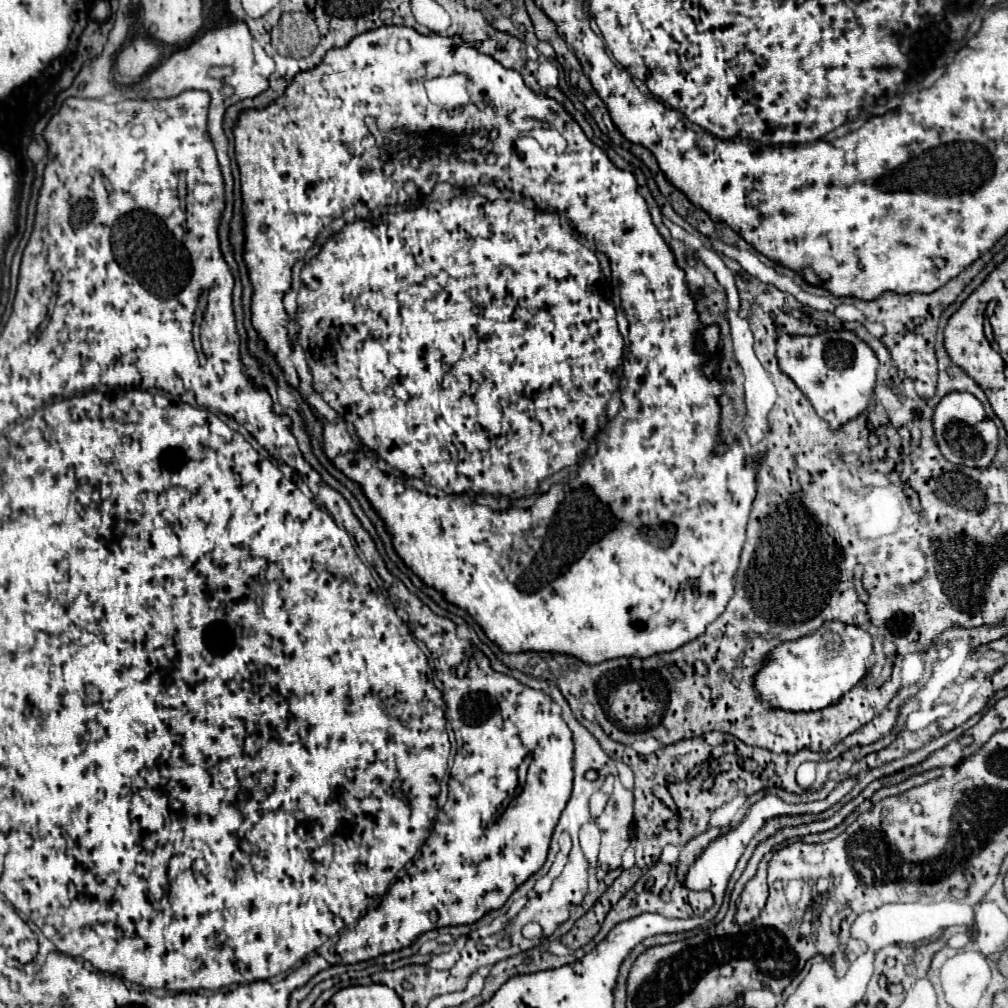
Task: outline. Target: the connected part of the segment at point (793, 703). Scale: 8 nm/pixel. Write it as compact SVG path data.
M824 622L808 636L778 644L754 674L752 684L756 686L760 700L770 704L770 708L786 712L820 710L834 704L862 680L870 668L870 656L872 638L864 628L842 622Z

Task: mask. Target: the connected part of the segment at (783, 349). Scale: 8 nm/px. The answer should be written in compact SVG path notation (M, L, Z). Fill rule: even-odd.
M842 330L842 332L824 332L824 334L816 334L816 336L788 336L788 334L784 334L778 338L776 356L778 356L778 364L784 370L784 374L792 378L792 382L812 402L816 414L820 418L824 418L832 430L836 430L844 422L856 418L868 406L868 400L870 400L870 396L874 392L874 384L876 384L878 360L876 360L876 354L866 346L866 342L862 342L854 332Z

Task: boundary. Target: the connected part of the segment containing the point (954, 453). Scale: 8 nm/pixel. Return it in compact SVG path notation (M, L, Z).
M950 392L934 408L934 440L946 460L974 468L988 468L998 446L998 430L994 424L984 424L986 412L982 402L970 392Z

